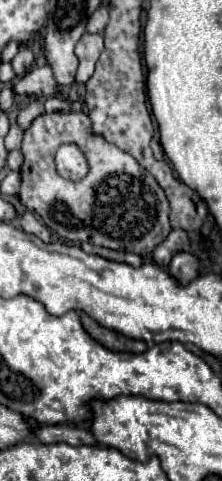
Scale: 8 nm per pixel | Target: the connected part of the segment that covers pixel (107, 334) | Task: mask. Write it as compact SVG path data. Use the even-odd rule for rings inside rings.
M84 311L80 313L80 319L82 319L82 327L86 329L86 333L110 351L126 351L126 353L144 353L146 351L144 341L124 337L116 331L108 331L106 327L100 327L96 321L92 321Z

